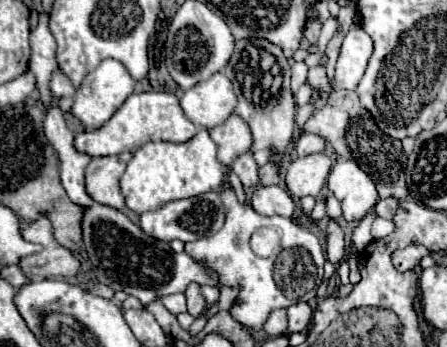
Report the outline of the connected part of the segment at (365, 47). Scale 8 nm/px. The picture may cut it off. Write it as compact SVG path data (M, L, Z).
M353 26L343 40L341 54L337 60L337 70L335 70L337 86L345 90L355 90L365 74L371 54L373 54L371 36L363 28Z

